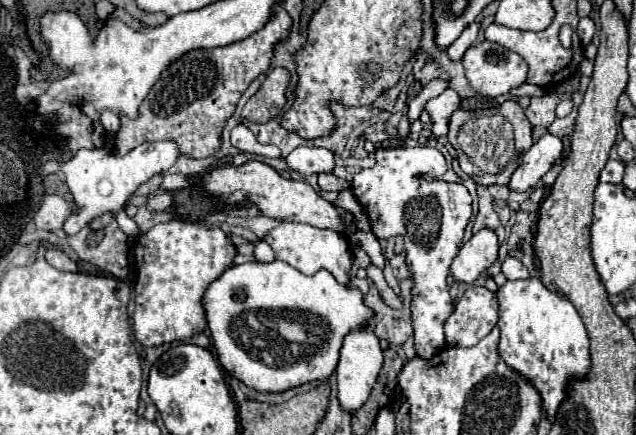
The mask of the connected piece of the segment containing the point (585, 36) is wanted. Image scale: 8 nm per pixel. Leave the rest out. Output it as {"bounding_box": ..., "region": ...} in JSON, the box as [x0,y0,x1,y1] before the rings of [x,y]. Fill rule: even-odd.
{"bounding_box":[576,17,595,44],"region":[[[589,17],[581,18],[576,32],[582,44],[589,44],[592,41],[593,35],[595,35],[595,21],[589,19]]]}

